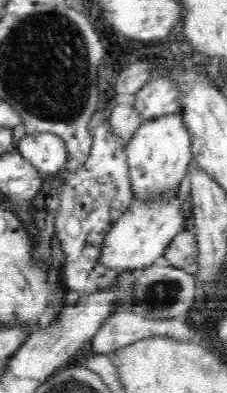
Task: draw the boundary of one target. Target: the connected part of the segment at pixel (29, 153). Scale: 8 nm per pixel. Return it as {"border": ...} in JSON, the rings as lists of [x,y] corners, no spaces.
{"border":[[[27,134],[19,142],[17,150],[38,170],[46,180],[64,169],[69,157],[67,143],[56,134]]]}

